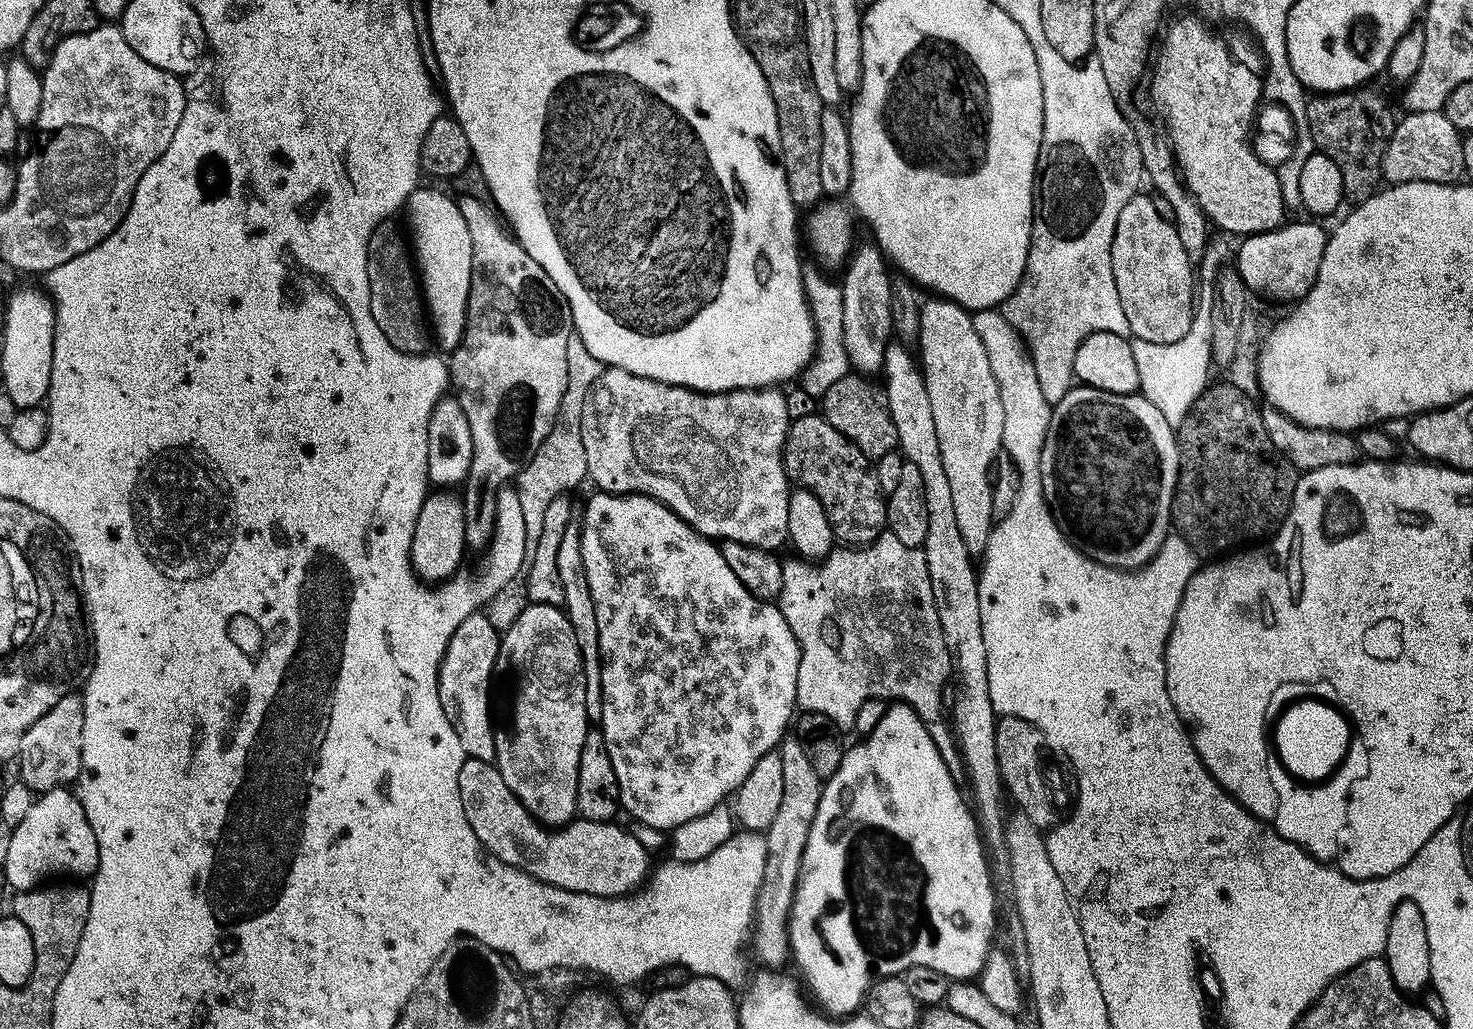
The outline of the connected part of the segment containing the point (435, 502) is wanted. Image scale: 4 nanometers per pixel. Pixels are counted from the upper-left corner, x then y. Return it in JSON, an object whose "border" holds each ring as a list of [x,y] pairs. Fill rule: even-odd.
{"border":[[[436,490],[424,497],[412,539],[412,571],[424,582],[443,582],[455,575],[466,553],[464,502],[452,490]]]}

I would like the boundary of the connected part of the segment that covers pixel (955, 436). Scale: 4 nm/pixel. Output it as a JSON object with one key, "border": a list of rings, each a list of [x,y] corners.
{"border":[[[933,299],[918,312],[920,318],[918,363],[924,374],[926,394],[930,398],[930,410],[934,414],[934,427],[938,429],[938,450],[942,450],[942,467],[946,469],[946,479],[950,482],[958,530],[962,533],[962,542],[966,542],[969,554],[974,558],[980,558],[983,557],[994,527],[992,481],[994,461],[1002,448],[1004,425],[1002,398],[1000,387],[994,378],[994,370],[990,370],[990,358],[986,346],[974,330],[973,313],[948,299]]]}

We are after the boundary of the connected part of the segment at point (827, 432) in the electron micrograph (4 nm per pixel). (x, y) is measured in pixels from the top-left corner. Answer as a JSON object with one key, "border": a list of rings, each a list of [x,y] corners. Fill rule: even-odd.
{"border":[[[823,415],[816,416],[800,416],[791,421],[788,426],[789,438],[802,438],[802,452],[808,456],[818,456],[820,460],[824,460],[828,464],[828,505],[824,507],[826,510],[826,518],[832,527],[832,535],[841,545],[844,546],[863,546],[865,544],[873,544],[880,533],[885,531],[888,523],[888,502],[886,494],[882,490],[882,486],[878,482],[878,474],[876,473],[873,461],[868,459],[866,454],[862,454],[862,450],[858,450],[858,446],[854,446],[854,442],[850,442],[842,434],[838,434],[838,430],[834,430],[834,426],[830,426],[830,422],[826,422]]]}

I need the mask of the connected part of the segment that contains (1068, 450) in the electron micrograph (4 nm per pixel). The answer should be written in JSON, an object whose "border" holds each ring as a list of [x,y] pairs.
{"border":[[[1074,386],[1055,404],[1040,459],[1042,490],[1052,516],[1084,555],[1108,568],[1135,570],[1155,558],[1170,534],[1172,498],[1180,476],[1180,446],[1174,425],[1141,394],[1114,394]]]}

